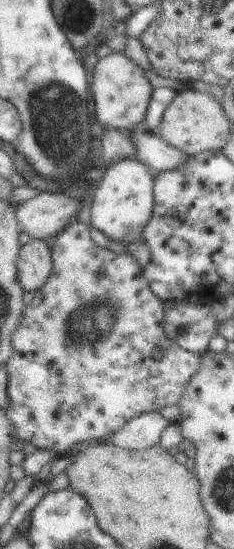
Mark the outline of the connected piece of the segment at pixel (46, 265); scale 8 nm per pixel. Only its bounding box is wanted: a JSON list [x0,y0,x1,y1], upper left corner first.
[20,239,55,293]

